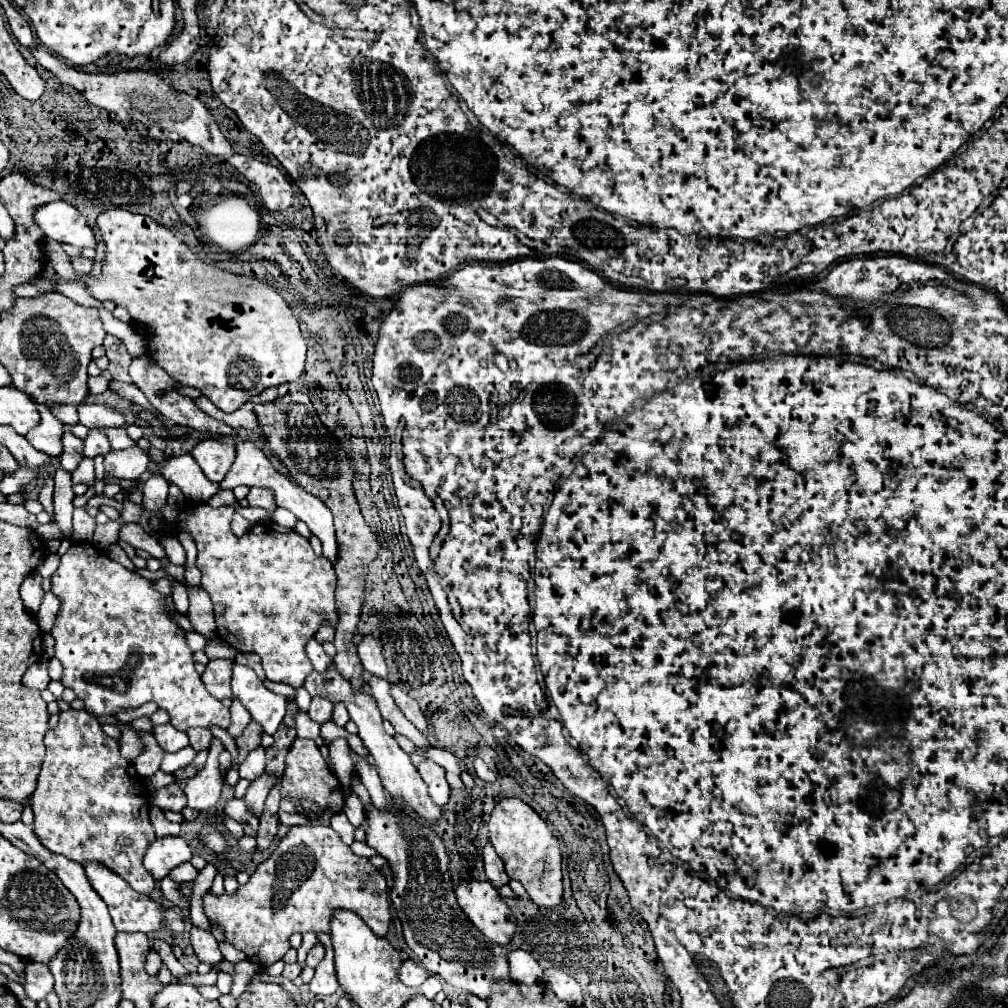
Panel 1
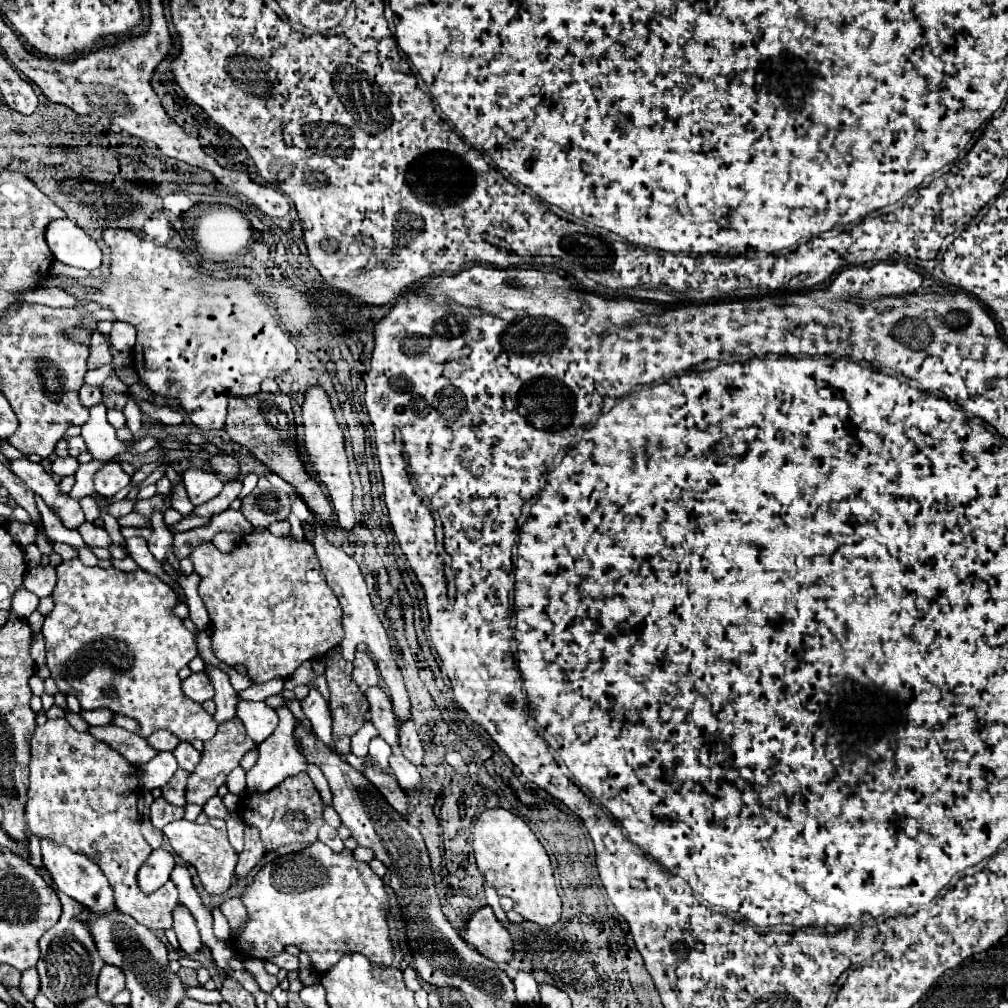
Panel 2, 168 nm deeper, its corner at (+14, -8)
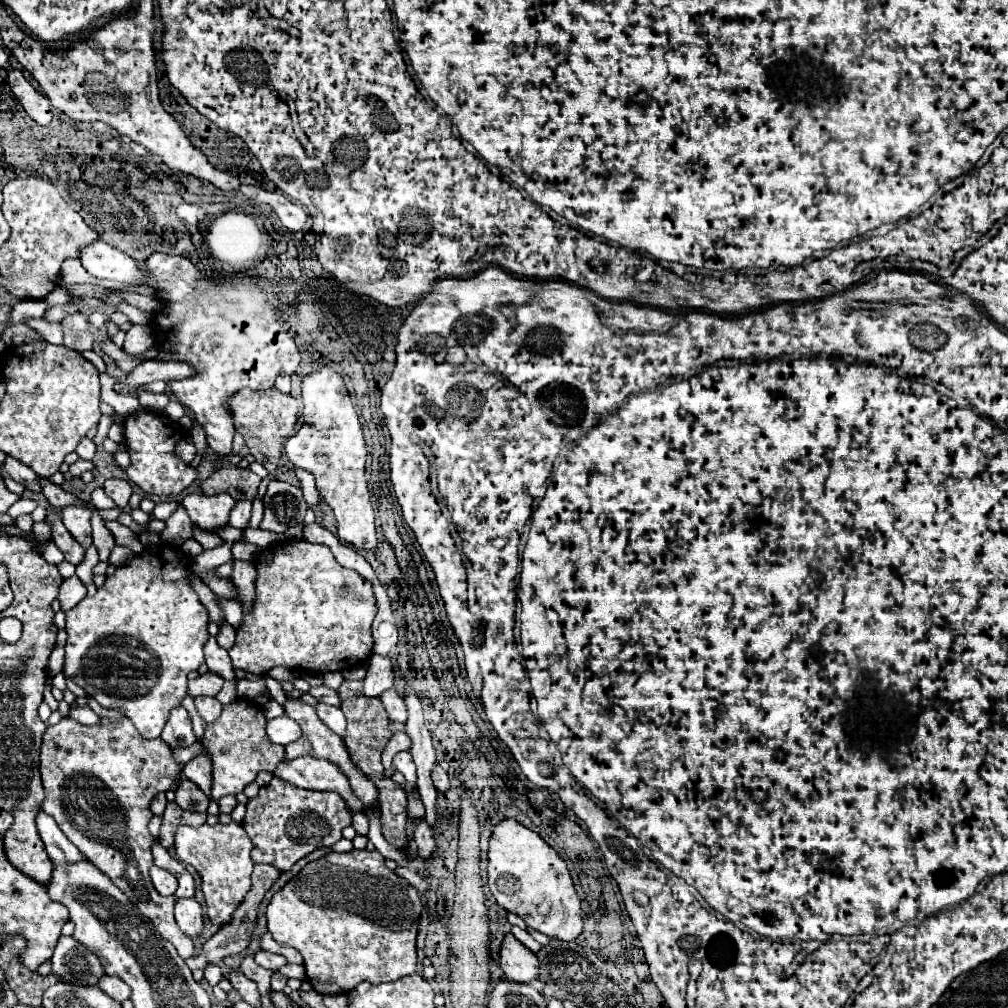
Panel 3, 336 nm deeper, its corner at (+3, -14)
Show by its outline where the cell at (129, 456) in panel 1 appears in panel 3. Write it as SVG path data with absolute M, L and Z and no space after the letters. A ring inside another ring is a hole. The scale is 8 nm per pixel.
M109 478L109 480L105 480L103 488L105 488L105 494L107 494L119 508L125 508L127 502L129 502L129 496L133 494L131 484L129 484L127 480L121 480L121 478Z

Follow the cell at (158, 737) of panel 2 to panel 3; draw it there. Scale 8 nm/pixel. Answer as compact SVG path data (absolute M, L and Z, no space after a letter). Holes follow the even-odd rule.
M183 706L173 708L171 716L161 732L161 738L171 746L171 748L179 748L179 746L191 746L193 742L197 742L195 734L193 734L193 726L191 726L191 718L187 714L187 710Z

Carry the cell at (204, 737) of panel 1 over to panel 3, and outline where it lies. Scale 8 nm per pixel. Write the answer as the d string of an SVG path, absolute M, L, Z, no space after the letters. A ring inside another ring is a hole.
M197 756L193 760L189 760L189 764L183 768L185 778L189 778L191 782L195 782L211 800L211 760L207 760L207 756Z

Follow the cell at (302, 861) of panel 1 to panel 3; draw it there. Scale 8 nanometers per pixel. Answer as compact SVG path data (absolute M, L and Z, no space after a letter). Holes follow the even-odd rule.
M353 850L347 854L329 852L309 862L285 888L277 890L267 906L267 926L275 942L293 946L303 956L307 980L319 994L347 994L361 982L395 982L417 968L417 924L423 912L419 892L385 866L385 858L373 850Z

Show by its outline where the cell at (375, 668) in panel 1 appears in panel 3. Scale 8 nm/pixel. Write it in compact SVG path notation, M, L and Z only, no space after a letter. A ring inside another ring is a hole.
M371 654L371 658L365 664L367 670L367 678L365 678L365 696L369 698L377 698L381 696L385 690L393 688L395 684L395 666L393 660L389 656L379 656L379 654Z

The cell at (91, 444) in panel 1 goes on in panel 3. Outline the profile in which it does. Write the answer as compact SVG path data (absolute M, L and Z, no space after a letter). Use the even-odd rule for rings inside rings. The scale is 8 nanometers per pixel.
M83 438L83 440L77 444L75 452L79 454L79 458L83 458L83 460L91 460L91 458L95 456L95 444L93 444L93 440Z

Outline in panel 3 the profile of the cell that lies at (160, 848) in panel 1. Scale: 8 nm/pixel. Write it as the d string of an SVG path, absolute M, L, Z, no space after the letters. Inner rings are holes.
M151 866L149 874L151 874L153 886L155 886L155 890L157 890L159 894L163 894L163 896L173 896L173 894L175 894L175 890L177 890L177 880L175 880L175 876L171 876L167 870L157 868L157 866Z

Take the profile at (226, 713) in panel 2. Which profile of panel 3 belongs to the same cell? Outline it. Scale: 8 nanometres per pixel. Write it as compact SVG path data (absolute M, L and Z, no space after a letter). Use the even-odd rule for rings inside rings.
M211 636L209 642L205 644L205 664L209 666L211 672L223 676L223 680L229 680L229 682L237 682L235 678L235 672L233 672L233 666L231 666L231 658L229 658L229 652L223 650L217 640Z

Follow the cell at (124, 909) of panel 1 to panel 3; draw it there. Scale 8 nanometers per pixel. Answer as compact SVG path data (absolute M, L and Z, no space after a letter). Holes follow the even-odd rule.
M39 810L35 822L37 822L37 832L39 832L53 864L69 864L69 862L85 860L85 856L59 830L59 826L55 824L55 820L51 816L47 816L43 810Z

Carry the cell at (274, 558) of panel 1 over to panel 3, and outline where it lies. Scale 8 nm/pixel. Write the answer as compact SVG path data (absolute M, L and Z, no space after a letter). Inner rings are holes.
M307 540L275 544L259 552L255 566L259 574L257 602L253 612L243 614L243 626L237 630L237 642L229 650L233 668L253 674L265 674L273 666L287 666L299 672L329 672L363 664L373 654L371 624L377 614L373 584L359 572L343 568L327 546L311 544Z

